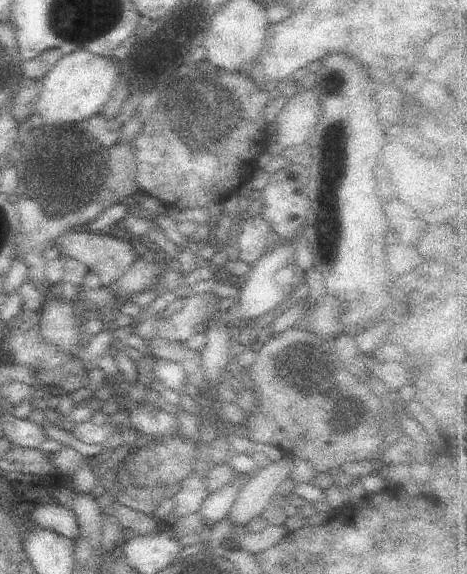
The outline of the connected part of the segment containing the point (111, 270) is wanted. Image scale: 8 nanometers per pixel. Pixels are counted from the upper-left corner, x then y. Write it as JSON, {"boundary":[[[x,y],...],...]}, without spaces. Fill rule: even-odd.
{"boundary":[[[76,228],[65,232],[60,238],[57,238],[55,245],[62,255],[70,257],[74,261],[80,261],[90,270],[94,270],[103,286],[108,288],[111,282],[120,278],[124,271],[134,264],[140,254],[136,245],[130,244],[128,241],[111,235],[92,233],[87,228]]]}

